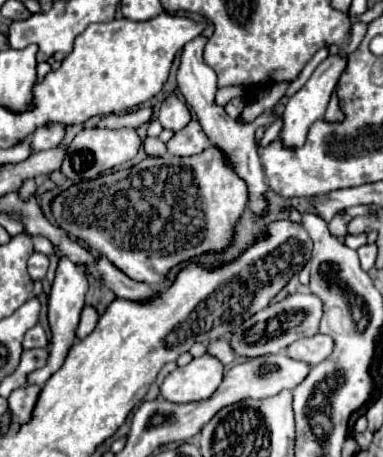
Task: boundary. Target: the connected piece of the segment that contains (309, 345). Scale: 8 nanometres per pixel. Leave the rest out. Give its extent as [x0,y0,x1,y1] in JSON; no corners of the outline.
[287,333,333,365]

